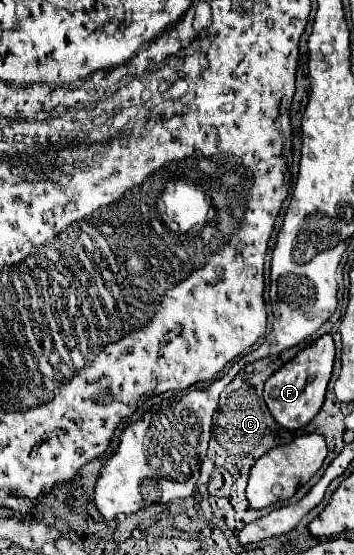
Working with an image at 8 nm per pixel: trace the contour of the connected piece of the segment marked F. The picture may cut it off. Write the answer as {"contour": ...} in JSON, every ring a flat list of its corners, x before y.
{"contour":[[323,334,319,340,315,340,311,346,303,348,295,358,291,358,287,364,283,364,267,382,265,382,265,402,271,410,273,418,289,430,305,428,315,414,321,410,327,384,333,372,333,360,335,360,335,346,333,338,329,334]]}

